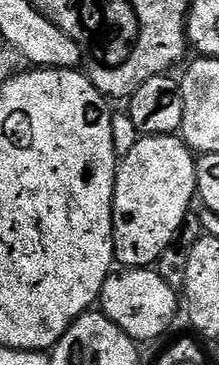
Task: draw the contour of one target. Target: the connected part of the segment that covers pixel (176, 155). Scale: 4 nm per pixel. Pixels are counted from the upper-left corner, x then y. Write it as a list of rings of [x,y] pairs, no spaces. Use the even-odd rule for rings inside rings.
[[[138,136],[135,147],[120,158],[113,188],[113,256],[118,266],[156,266],[169,245],[178,240],[184,217],[197,197],[195,154],[180,136]]]

